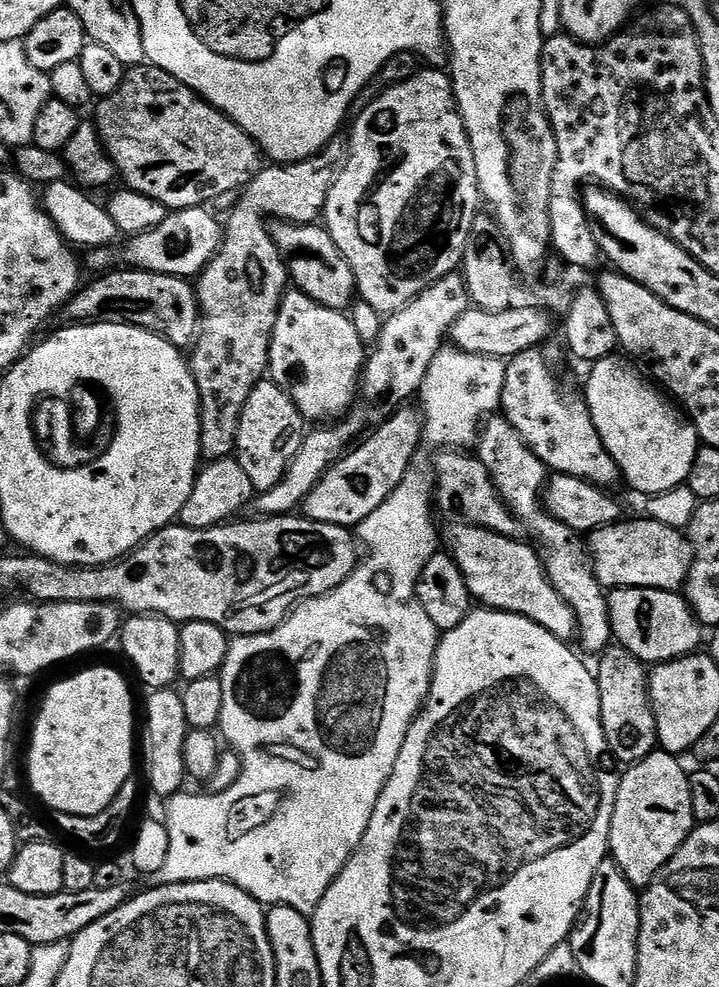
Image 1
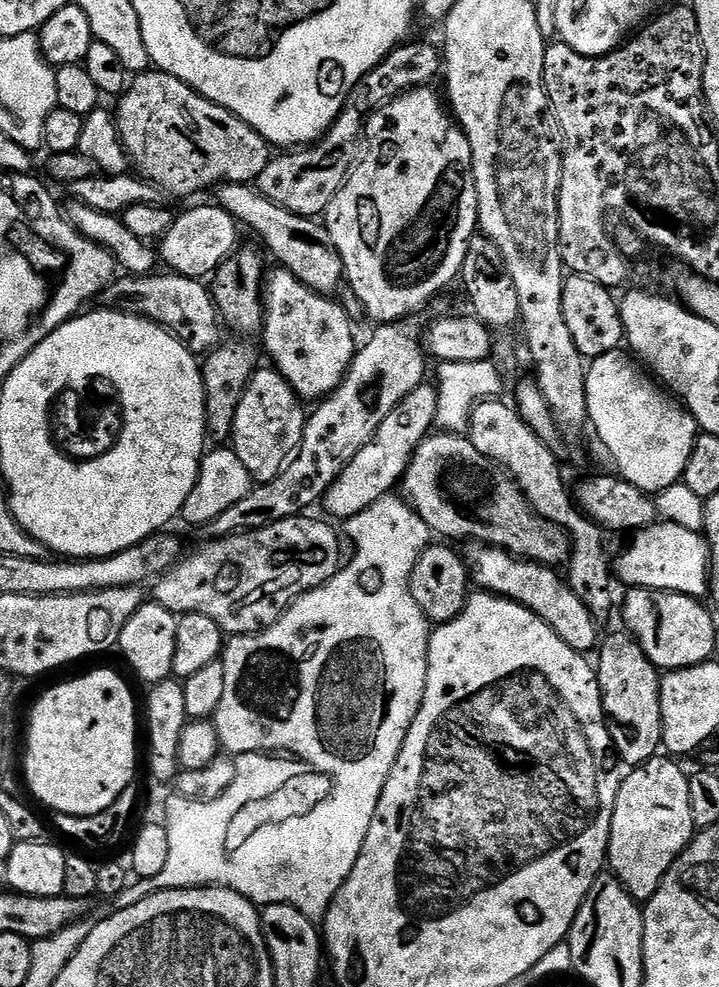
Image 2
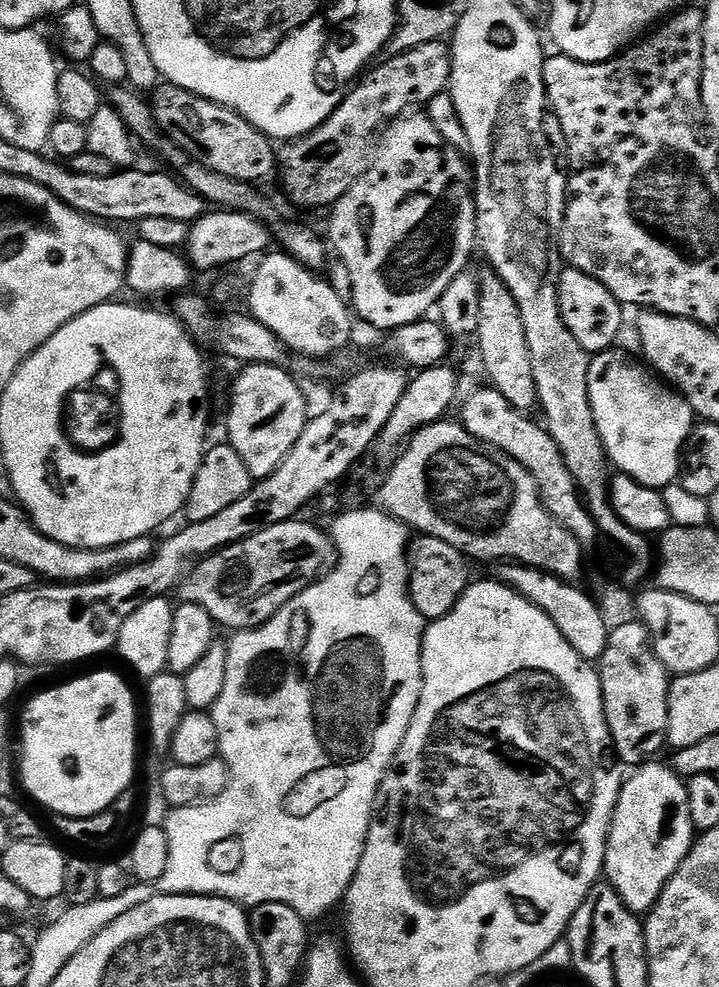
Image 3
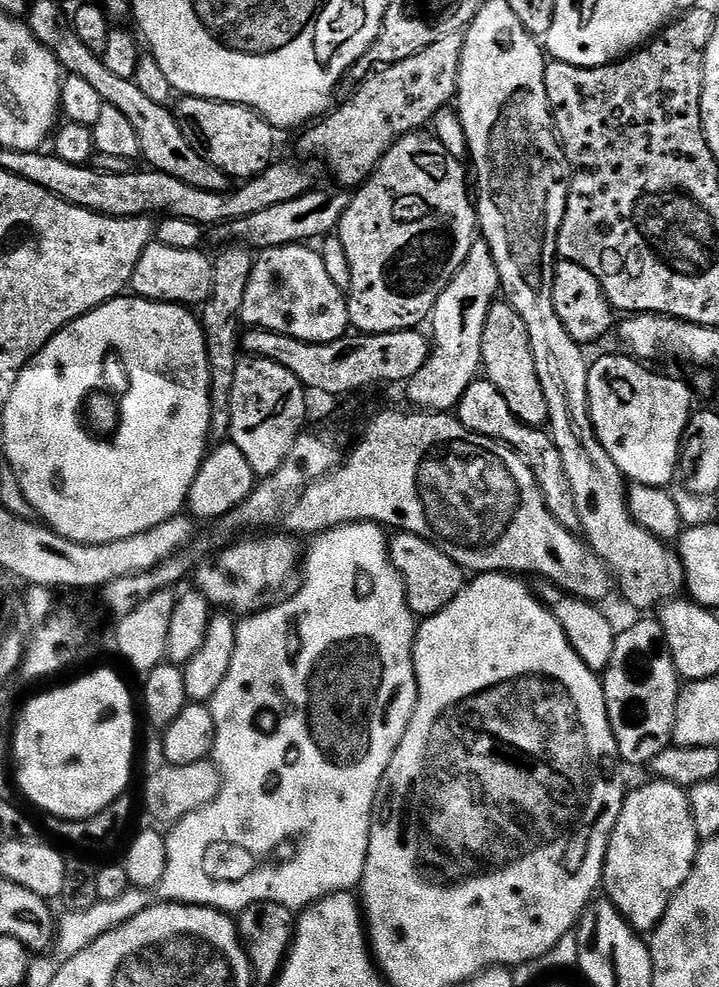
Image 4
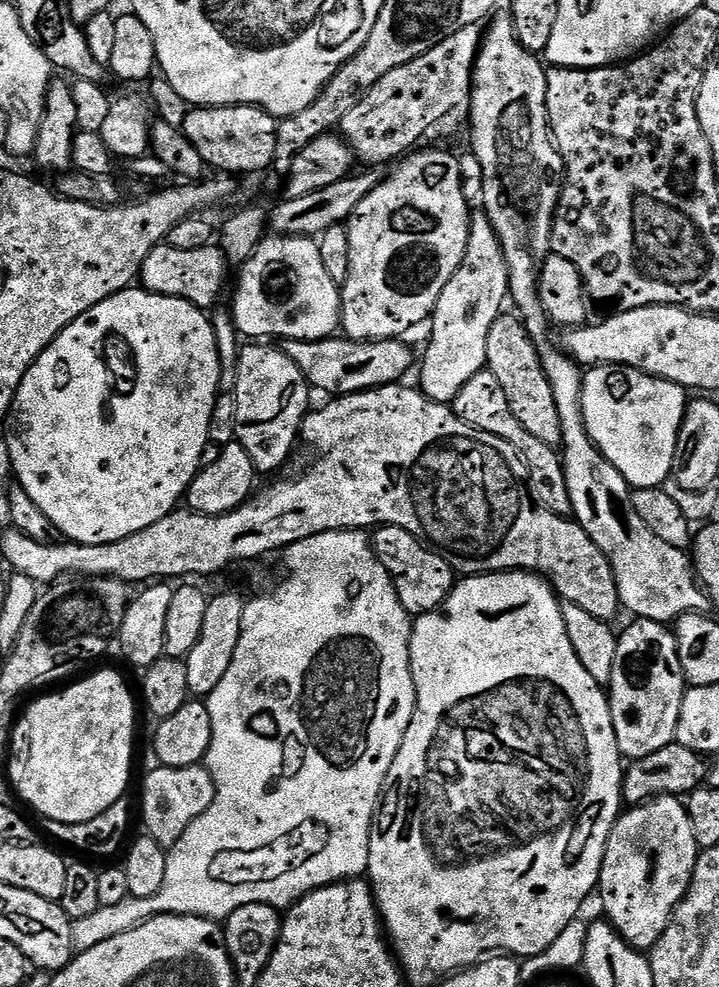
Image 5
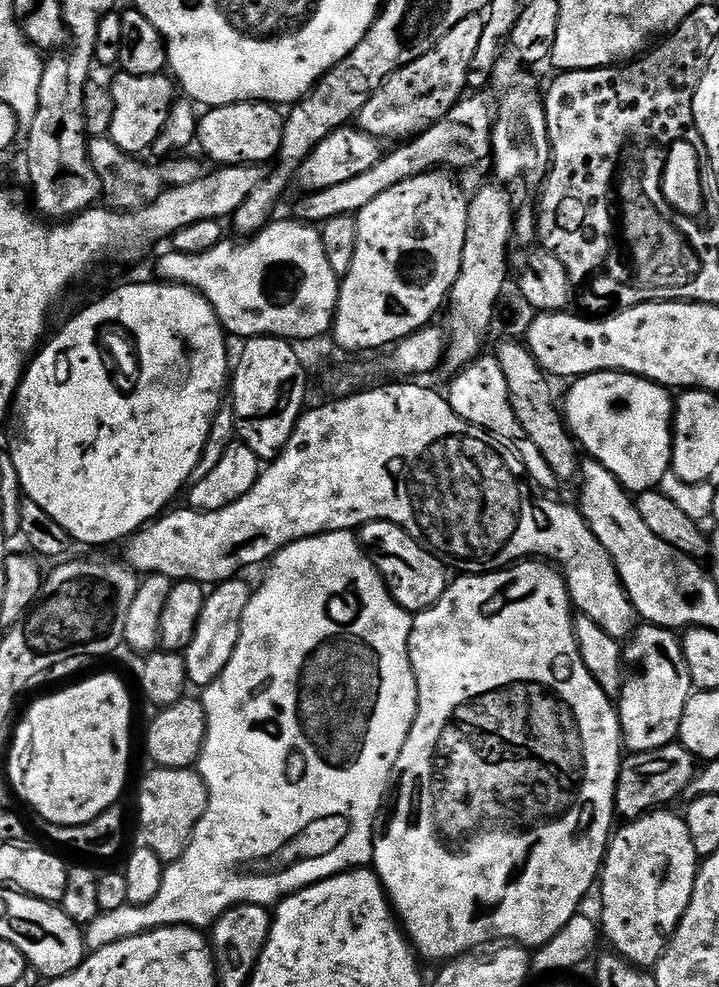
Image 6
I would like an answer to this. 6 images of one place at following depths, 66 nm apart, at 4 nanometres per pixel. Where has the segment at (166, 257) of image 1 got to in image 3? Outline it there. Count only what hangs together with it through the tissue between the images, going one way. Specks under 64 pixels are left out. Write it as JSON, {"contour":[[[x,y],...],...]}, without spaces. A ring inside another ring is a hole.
{"contour":[[[209,210],[193,220],[188,229],[186,259],[189,265],[200,273],[212,272],[223,264],[236,264],[239,260],[248,260],[251,256],[259,257],[267,253],[274,244],[273,229],[268,227],[265,221],[257,220],[255,216],[247,216],[245,212]]]}

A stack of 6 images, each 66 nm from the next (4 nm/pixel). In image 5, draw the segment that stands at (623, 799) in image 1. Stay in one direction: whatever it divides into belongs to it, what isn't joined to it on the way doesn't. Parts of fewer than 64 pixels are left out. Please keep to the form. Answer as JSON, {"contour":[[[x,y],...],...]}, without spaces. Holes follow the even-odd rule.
{"contour":[[[656,796],[652,800],[646,800],[643,804],[637,804],[629,807],[627,810],[621,811],[620,816],[616,820],[616,825],[612,828],[610,838],[606,842],[606,854],[602,858],[602,870],[600,871],[600,883],[598,885],[598,897],[604,903],[603,915],[609,924],[616,928],[616,933],[627,942],[632,948],[641,950],[650,950],[658,942],[658,938],[662,938],[662,934],[666,930],[666,926],[670,922],[670,918],[674,914],[674,910],[682,902],[682,898],[688,892],[688,887],[692,881],[694,874],[694,866],[696,865],[696,857],[698,855],[698,845],[694,838],[694,830],[690,826],[690,818],[688,817],[688,809],[685,801],[678,796]]]}

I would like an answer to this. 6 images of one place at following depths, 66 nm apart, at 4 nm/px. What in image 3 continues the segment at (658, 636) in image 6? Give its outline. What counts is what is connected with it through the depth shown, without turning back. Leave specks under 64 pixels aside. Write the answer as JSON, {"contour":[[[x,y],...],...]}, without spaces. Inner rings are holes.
{"contour":[[[639,622],[609,631],[606,650],[598,661],[604,717],[612,735],[615,755],[631,766],[651,761],[668,734],[670,673],[656,657],[646,626]]]}

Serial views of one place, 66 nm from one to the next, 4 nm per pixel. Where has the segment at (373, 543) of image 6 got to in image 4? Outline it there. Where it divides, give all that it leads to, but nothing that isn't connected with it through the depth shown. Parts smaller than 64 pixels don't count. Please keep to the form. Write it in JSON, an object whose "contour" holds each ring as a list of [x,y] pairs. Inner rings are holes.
{"contour":[[[397,531],[391,537],[388,553],[392,559],[392,565],[404,579],[408,605],[412,615],[417,618],[427,618],[438,614],[443,608],[450,606],[450,602],[454,602],[454,598],[465,586],[466,573],[464,569],[458,567],[454,558],[450,558],[429,540],[423,540],[409,532]]]}

